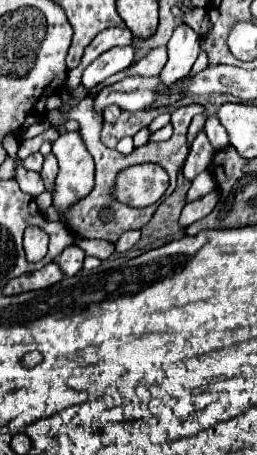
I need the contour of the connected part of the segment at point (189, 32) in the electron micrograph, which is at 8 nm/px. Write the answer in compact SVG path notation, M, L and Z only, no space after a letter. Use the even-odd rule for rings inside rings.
M185 23L177 25L169 43L167 43L169 61L163 67L163 71L159 73L161 81L165 85L171 85L177 79L183 79L185 75L189 75L189 71L199 55L199 49L201 49L199 35L191 27L187 27Z

